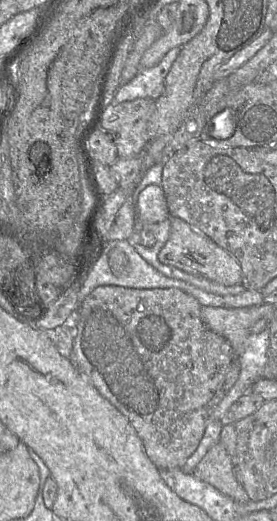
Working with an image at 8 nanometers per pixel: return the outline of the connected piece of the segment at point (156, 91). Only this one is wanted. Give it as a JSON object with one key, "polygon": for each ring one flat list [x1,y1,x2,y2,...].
{"polygon":[[172,48,156,66,141,68,130,82,118,87,114,102,121,103,138,98,158,99,164,92,165,78,181,49]]}

